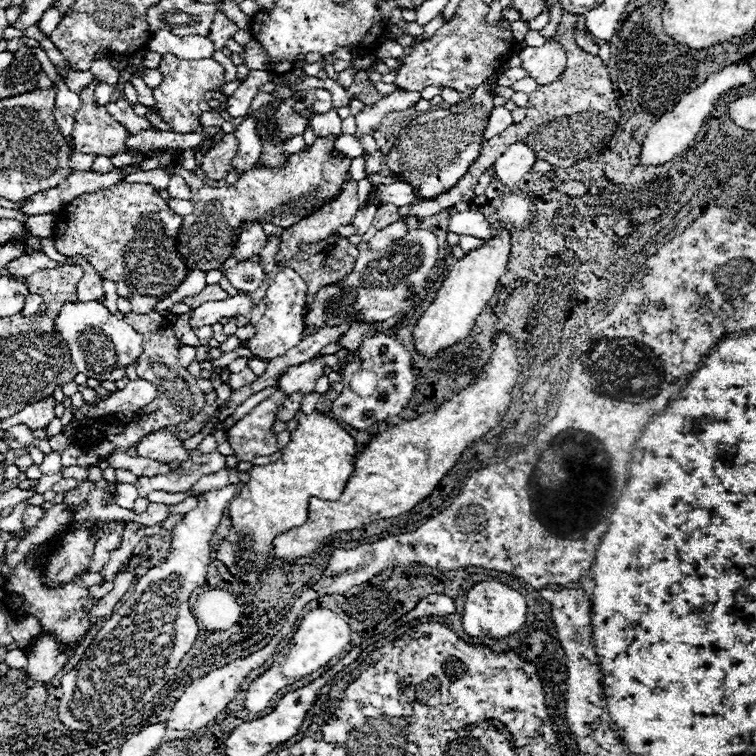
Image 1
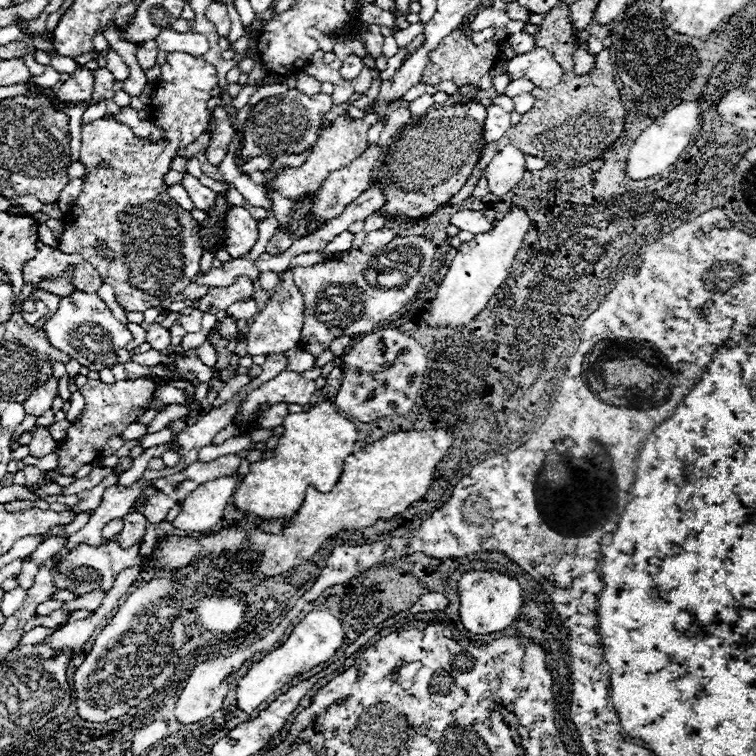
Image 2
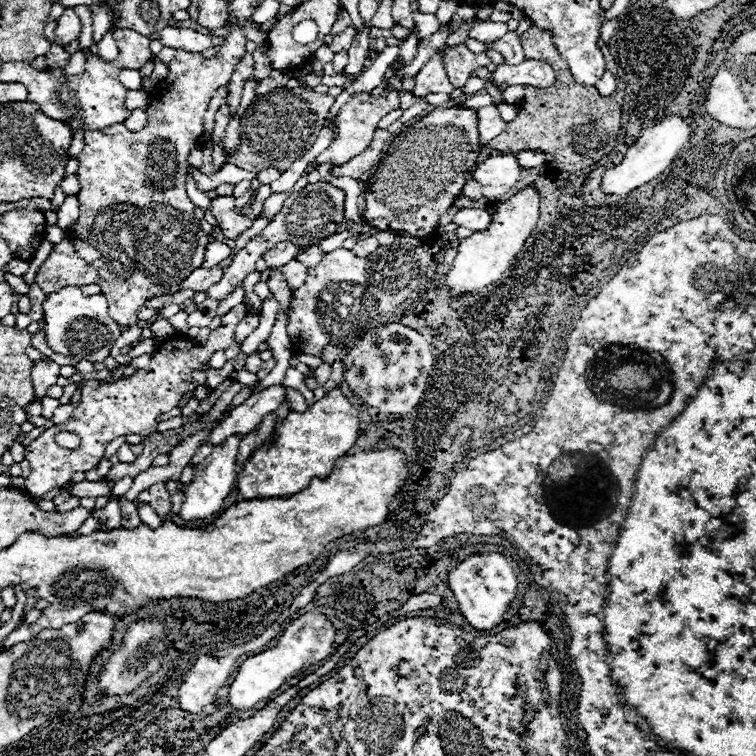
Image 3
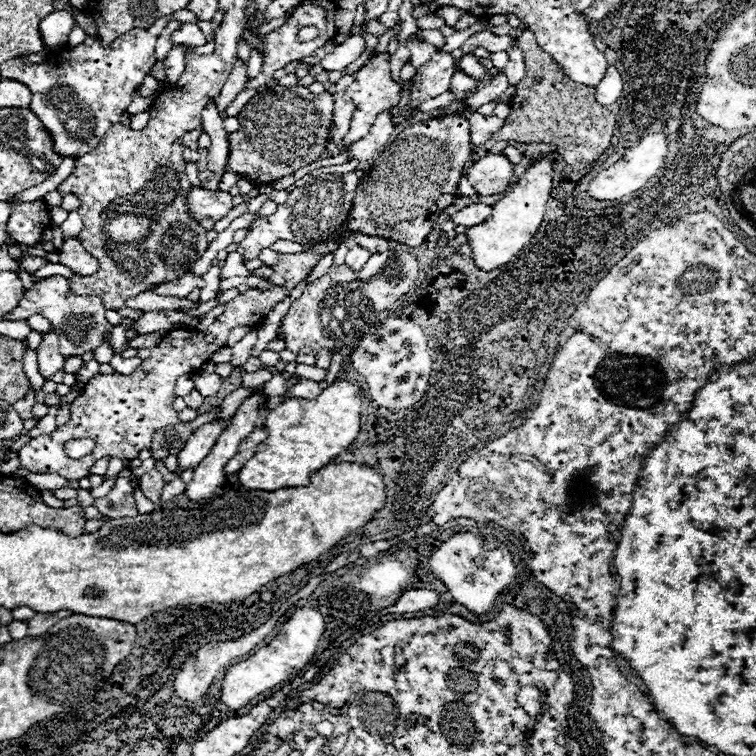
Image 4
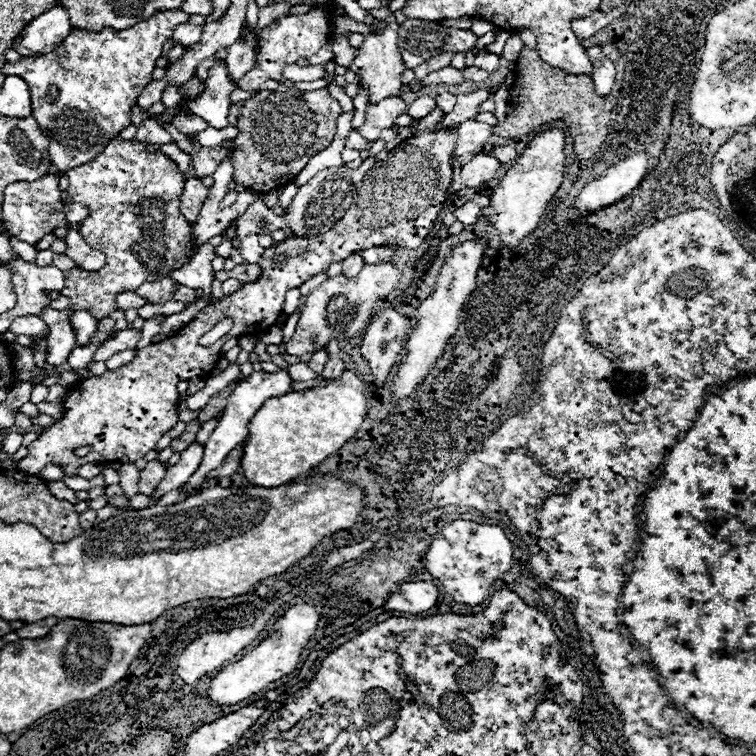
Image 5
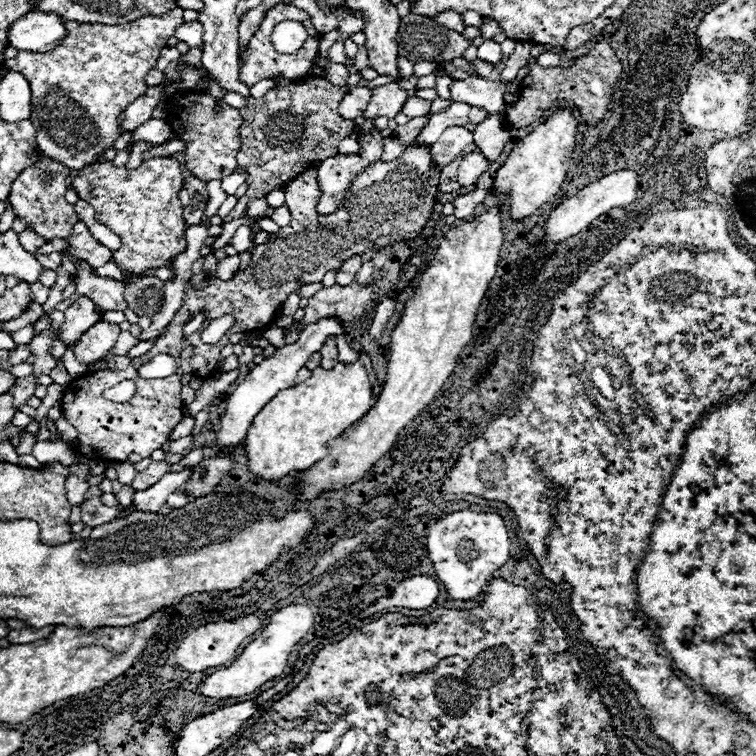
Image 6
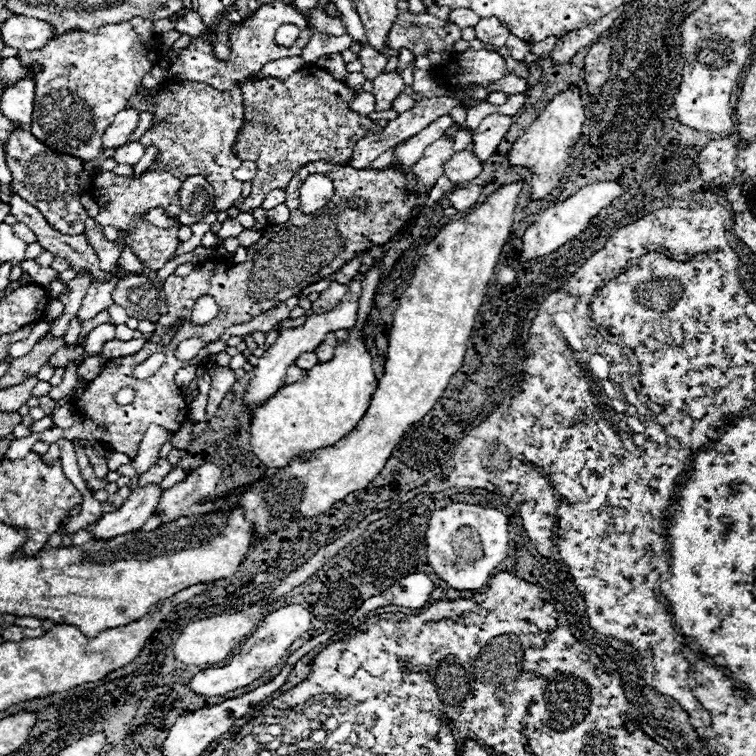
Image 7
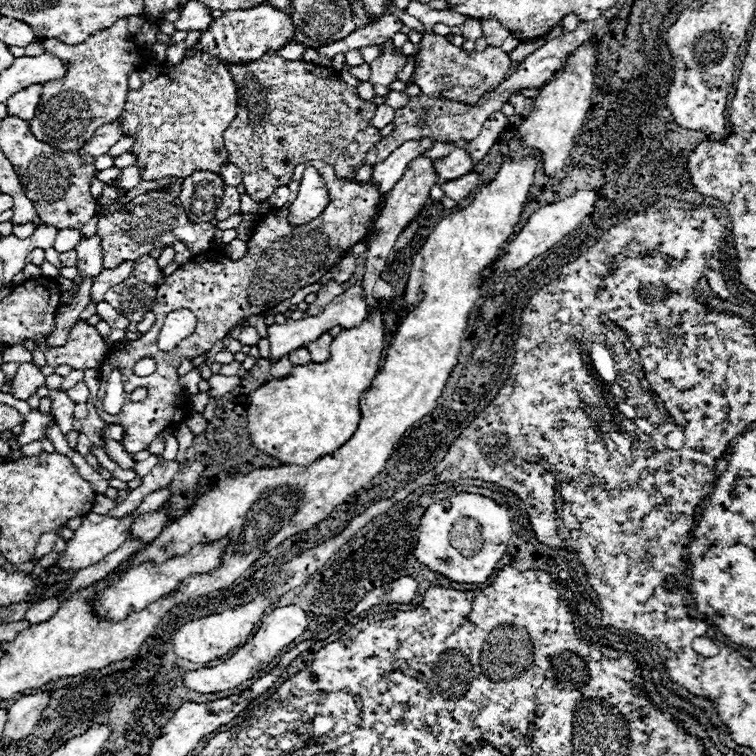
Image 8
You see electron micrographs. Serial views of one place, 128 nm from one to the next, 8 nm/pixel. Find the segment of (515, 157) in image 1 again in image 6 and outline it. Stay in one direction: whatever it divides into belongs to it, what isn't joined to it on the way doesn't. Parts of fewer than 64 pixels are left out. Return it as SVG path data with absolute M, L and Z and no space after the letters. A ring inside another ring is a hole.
M470 152L470 154L464 154L464 160L460 162L460 168L458 168L458 184L460 186L468 186L468 184L474 184L476 178L488 170L488 160L478 154L478 152Z

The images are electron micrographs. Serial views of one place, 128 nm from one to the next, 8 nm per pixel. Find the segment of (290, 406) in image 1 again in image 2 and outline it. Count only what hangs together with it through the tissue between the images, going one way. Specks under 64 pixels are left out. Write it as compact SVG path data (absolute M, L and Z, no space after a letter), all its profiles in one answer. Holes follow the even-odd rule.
M276 404L276 406L270 406L264 414L262 414L262 422L260 422L260 430L272 430L276 426L282 426L284 422L284 416L288 414L286 410L288 404Z

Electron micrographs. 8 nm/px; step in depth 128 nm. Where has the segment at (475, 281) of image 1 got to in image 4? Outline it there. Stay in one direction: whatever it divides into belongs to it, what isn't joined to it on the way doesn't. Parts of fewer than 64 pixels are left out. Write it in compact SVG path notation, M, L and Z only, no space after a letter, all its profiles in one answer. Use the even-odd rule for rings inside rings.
M548 156L534 160L526 168L526 172L518 178L518 182L504 194L504 198L500 198L492 206L492 216L486 222L466 232L468 244L472 248L472 258L480 270L490 272L498 266L508 264L526 246L526 240L530 240L538 232L538 226L542 222L544 210L546 210L546 204L552 192L552 182L554 182L552 172L554 170L552 170L552 162L548 160Z

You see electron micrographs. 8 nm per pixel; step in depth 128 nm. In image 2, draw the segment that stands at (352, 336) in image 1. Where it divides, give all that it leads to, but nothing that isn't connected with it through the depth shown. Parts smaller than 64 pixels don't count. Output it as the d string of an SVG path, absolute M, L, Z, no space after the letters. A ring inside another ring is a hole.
M342 336L342 338L332 340L332 344L330 344L330 348L328 348L328 350L330 350L334 356L342 356L350 344L352 344L352 338L350 338L350 336L348 336L348 338L346 338L346 336Z

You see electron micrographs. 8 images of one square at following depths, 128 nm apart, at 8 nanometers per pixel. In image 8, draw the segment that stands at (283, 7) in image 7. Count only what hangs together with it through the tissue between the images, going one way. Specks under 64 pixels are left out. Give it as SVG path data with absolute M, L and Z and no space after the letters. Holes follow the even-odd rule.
M260 4L246 10L230 10L224 12L222 18L210 24L210 30L202 32L198 48L206 48L212 56L218 56L222 62L248 62L258 60L264 54L272 54L274 50L286 46L292 40L292 20L282 10Z

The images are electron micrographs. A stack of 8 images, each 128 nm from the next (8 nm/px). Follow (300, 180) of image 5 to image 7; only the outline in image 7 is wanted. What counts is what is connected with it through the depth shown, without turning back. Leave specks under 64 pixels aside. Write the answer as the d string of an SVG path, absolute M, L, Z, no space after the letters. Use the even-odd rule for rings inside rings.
M336 52L336 54L330 54L328 60L326 60L326 70L336 78L336 80L344 80L346 76L346 64L342 60L342 56ZM356 88L358 92L358 98L350 102L350 108L360 112L360 114L370 114L376 110L376 100L374 100L374 94L366 94L362 92L362 88Z

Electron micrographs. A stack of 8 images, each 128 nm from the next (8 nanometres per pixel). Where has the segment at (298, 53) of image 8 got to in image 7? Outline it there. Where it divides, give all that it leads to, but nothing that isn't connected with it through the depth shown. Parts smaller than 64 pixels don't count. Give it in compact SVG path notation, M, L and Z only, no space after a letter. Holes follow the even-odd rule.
M316 32L316 34L312 34L312 38L310 38L310 42L306 44L306 48L302 50L300 58L310 64L310 62L314 62L316 58L320 58L320 56L324 56L324 54L342 52L342 50L346 50L346 48L350 48L354 54L358 54L362 46L354 44L348 34L336 38L336 36L328 36L328 34L318 34L318 32Z

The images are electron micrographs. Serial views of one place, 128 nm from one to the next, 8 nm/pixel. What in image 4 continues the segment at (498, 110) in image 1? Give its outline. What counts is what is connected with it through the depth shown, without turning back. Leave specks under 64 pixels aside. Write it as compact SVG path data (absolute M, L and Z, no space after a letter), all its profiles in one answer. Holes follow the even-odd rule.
M478 112L470 114L466 120L470 124L470 140L472 140L472 146L484 144L486 140L492 138L494 132L498 132L504 126L504 120L502 118L498 118L498 116L482 116Z

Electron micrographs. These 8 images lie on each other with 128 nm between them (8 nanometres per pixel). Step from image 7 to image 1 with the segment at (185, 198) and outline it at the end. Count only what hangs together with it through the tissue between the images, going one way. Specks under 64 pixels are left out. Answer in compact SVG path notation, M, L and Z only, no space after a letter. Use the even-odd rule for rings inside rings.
M244 224L242 232L238 236L238 242L234 246L234 258L238 260L250 260L252 256L258 256L260 248L266 244L266 234L260 224Z

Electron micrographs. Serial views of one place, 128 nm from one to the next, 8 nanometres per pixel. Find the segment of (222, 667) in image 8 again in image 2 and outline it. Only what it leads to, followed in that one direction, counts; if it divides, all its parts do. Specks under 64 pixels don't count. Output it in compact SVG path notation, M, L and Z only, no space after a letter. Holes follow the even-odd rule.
M314 610L314 612L306 614L294 626L292 634L280 648L268 652L262 660L254 662L254 666L246 672L246 676L242 676L238 680L236 706L244 712L256 710L264 700L268 700L272 694L276 694L286 682L290 682L292 678L296 678L302 672L308 672L310 668L314 668L322 662L328 662L336 654L336 650L342 646L342 642L344 642L344 628L336 616L332 616L330 612L324 612L324 610Z

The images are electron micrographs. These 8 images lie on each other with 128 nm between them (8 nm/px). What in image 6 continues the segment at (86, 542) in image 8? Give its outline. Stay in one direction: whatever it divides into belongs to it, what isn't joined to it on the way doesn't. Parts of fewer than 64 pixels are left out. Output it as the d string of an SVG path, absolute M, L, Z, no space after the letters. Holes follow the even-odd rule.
M184 470L184 472L178 472L178 474L166 474L154 486L150 486L146 490L138 490L134 494L134 500L132 500L132 510L120 512L118 518L126 518L130 512L138 512L138 510L140 512L158 512L164 506L168 494L176 492L188 480L190 472L192 470Z

